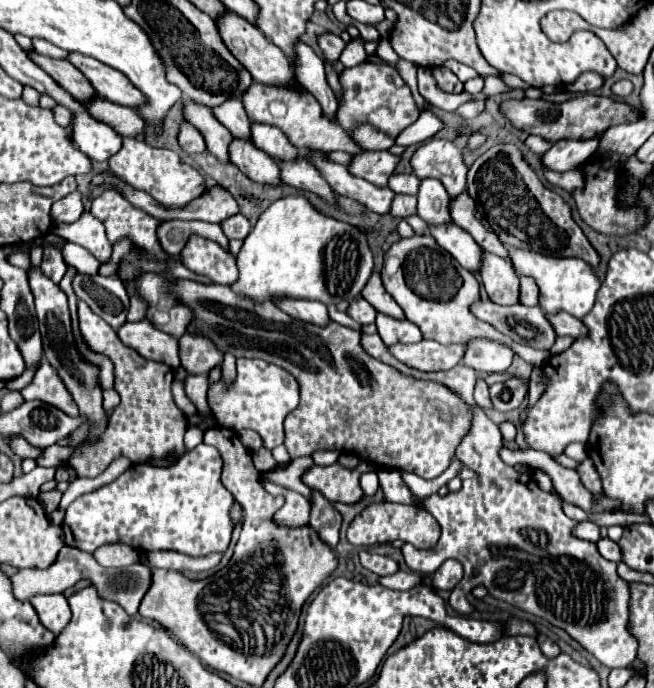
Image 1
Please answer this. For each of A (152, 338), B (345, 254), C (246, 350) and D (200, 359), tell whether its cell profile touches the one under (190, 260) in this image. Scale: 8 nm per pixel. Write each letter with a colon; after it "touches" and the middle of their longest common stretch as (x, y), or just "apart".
A: apart
B: touches (237, 271)
C: touches (219, 283)
D: apart

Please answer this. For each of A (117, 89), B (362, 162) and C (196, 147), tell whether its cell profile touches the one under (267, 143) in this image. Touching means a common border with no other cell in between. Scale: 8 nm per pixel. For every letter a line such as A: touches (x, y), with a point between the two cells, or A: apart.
A: apart
B: apart
C: apart

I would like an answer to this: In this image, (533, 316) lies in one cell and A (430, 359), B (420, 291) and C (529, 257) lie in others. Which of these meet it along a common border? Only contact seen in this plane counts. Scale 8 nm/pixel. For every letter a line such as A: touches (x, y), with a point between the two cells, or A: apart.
A: apart
B: touches (486, 321)
C: touches (542, 308)

